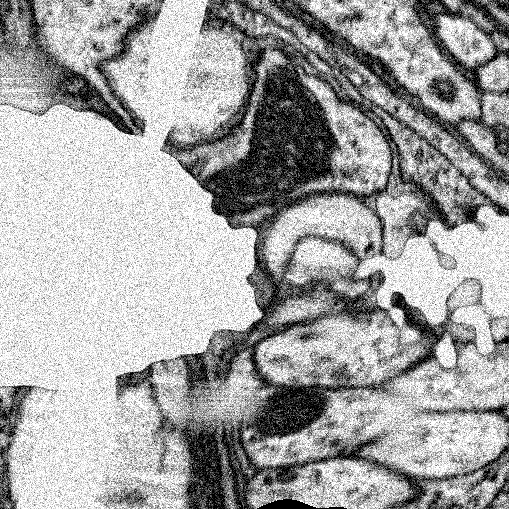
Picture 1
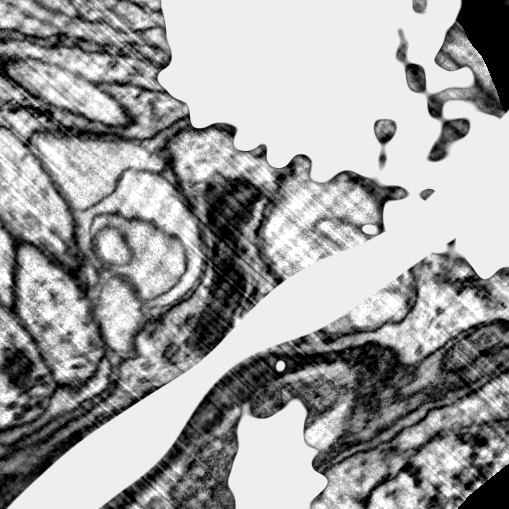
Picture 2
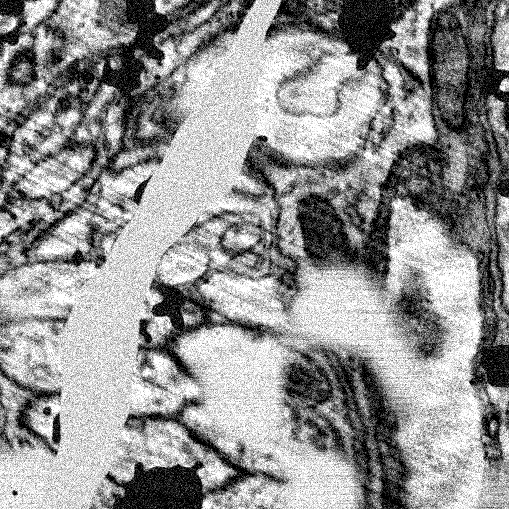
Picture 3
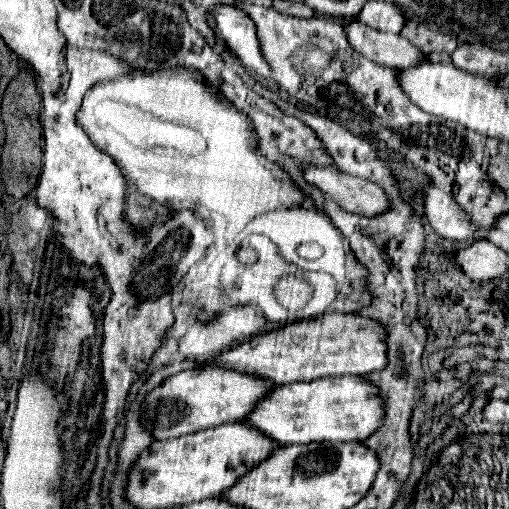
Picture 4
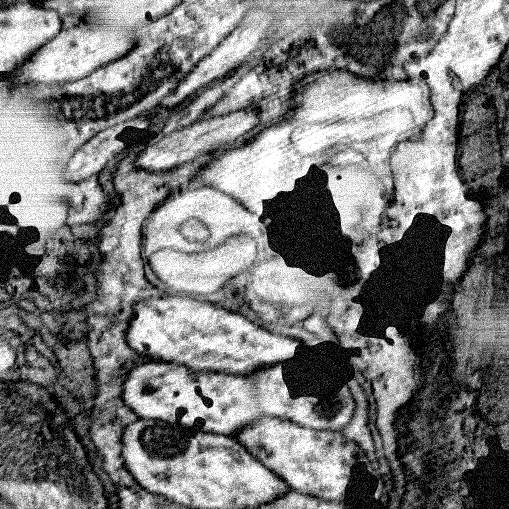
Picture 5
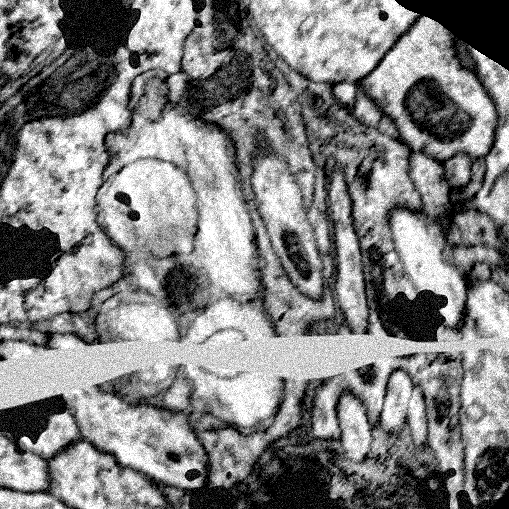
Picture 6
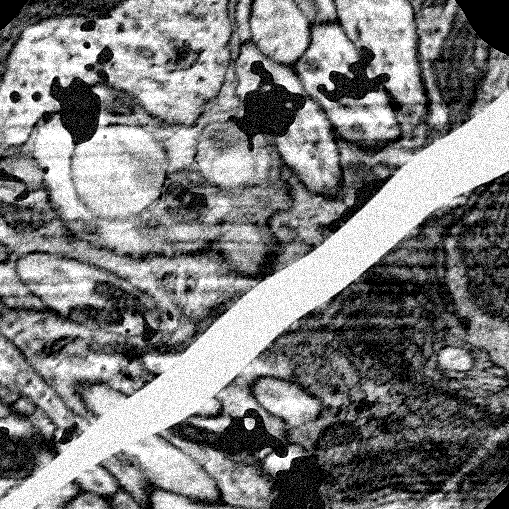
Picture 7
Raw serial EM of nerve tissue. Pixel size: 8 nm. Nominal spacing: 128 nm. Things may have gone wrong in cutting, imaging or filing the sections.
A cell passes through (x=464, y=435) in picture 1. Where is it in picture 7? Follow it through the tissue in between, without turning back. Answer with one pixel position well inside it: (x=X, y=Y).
(x=377, y=17)

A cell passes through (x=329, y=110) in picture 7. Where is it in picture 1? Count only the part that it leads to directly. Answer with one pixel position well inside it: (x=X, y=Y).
(x=481, y=377)

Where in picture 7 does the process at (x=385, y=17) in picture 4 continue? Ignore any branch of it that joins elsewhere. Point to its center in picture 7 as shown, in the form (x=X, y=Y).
(x=87, y=507)

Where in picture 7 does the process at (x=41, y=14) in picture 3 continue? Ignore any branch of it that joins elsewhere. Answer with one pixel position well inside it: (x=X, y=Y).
(x=90, y=476)

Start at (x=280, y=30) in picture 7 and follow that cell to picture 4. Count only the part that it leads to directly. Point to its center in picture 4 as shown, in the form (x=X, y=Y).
(x=193, y=400)

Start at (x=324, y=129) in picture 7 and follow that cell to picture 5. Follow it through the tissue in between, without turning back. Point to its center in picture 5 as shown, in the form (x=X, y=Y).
(x=178, y=329)

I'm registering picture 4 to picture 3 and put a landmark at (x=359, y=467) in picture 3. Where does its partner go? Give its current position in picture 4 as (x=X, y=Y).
(x=136, y=488)

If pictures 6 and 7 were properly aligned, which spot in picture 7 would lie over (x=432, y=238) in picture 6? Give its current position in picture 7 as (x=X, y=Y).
(x=170, y=490)

